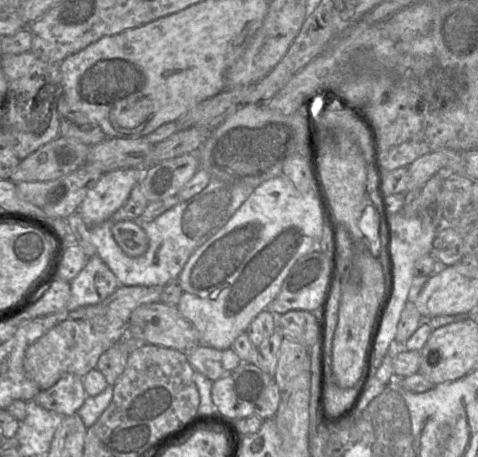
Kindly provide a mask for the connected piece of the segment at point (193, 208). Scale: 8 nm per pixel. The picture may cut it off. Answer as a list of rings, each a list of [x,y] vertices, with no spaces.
[[[212,179],[208,186],[189,200],[174,206],[149,222],[139,222],[146,232],[149,240],[147,251],[138,257],[127,255],[118,245],[112,234],[112,226],[116,223],[110,217],[104,222],[89,226],[92,243],[96,247],[97,255],[106,263],[117,277],[119,284],[124,286],[165,286],[170,282],[177,281],[186,262],[192,253],[205,243],[211,236],[218,232],[240,208],[240,206],[253,193],[255,187],[246,184],[232,184],[221,180]]]

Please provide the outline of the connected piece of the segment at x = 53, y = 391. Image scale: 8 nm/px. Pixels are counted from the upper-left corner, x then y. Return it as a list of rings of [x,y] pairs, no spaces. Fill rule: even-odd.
[[[65,375],[52,387],[41,390],[34,400],[47,410],[70,416],[78,412],[86,397],[82,378]]]

